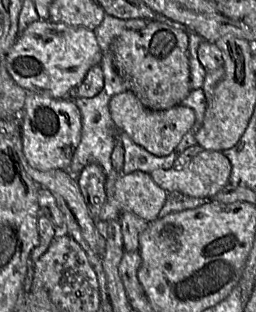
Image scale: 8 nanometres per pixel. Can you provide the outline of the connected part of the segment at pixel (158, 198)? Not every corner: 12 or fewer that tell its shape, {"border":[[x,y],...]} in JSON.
{"border":[[121,173],[114,185],[119,216],[159,218],[168,192],[150,174]]}

